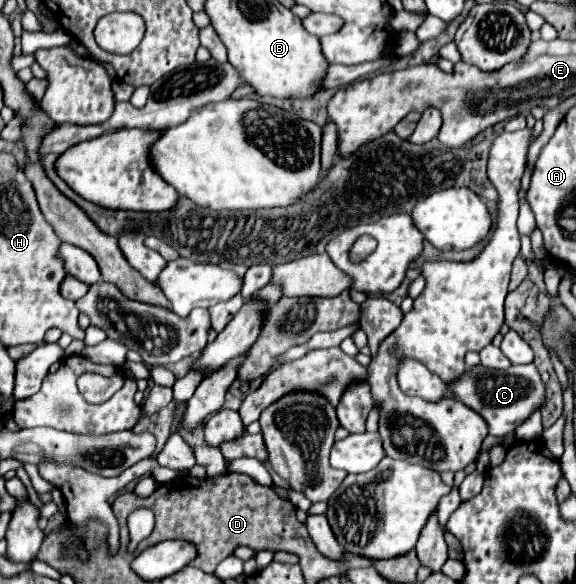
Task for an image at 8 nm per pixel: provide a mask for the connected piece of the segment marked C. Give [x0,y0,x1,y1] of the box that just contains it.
[452,363,546,437]

